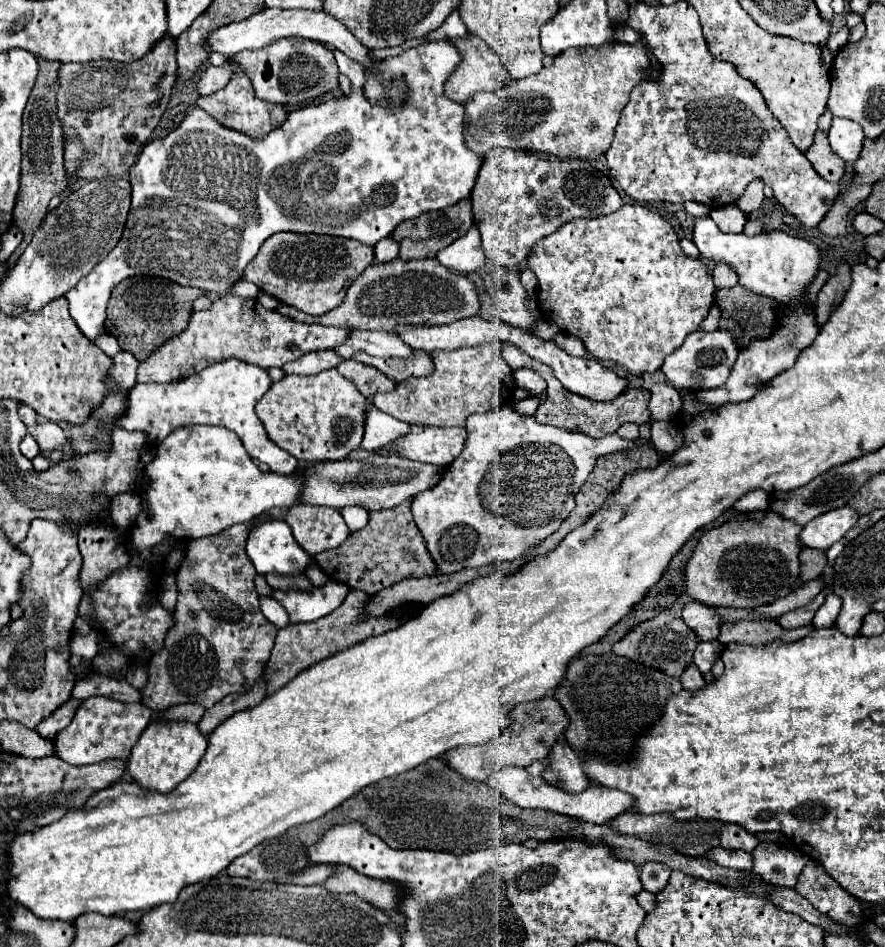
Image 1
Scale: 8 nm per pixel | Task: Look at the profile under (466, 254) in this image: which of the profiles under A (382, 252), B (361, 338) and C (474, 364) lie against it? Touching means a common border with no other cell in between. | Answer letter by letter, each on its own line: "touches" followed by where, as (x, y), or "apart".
A: apart
B: apart
C: apart

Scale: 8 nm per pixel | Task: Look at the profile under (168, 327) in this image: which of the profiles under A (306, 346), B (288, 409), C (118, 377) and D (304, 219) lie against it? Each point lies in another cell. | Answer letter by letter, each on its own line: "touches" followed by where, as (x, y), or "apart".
A: touches (169, 339)
B: apart
C: touches (131, 353)
D: touches (152, 275)

